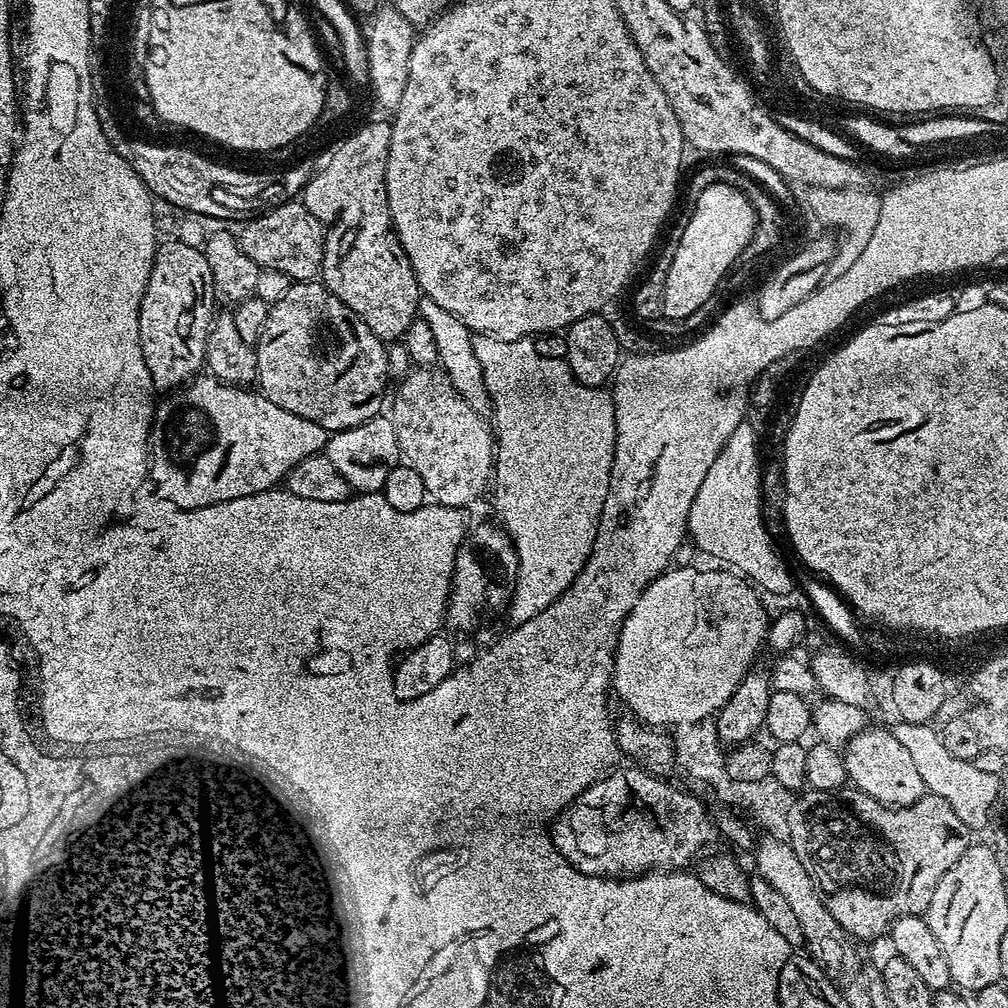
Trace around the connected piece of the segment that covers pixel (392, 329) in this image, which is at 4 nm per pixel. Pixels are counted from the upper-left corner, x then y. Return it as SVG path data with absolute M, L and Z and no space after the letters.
M387 119L376 120L373 124L364 124L357 132L352 132L349 136L344 136L341 140L334 141L329 146L328 153L321 158L320 165L315 165L313 174L308 179L308 185L306 185L302 193L302 203L306 206L306 210L310 210L310 214L314 214L314 218L318 218L318 222L322 222L326 229L324 234L324 266L322 269L322 283L324 287L329 288L354 314L358 314L358 318L362 318L362 322L366 322L366 326L370 326L373 337L377 341L380 339L380 342L388 342L384 340L399 341L403 337L404 331L410 326L412 320L418 316L422 295L418 278L410 266L410 258L406 258L406 250L401 246L400 238L392 227L392 215L390 214L390 206L386 198L386 162L390 154L391 133L392 125Z

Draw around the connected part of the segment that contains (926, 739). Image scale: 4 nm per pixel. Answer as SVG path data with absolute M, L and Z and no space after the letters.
M920 730L917 738L914 739L912 744L906 744L906 750L909 751L910 758L913 759L914 766L917 767L918 774L922 777L922 782L925 789L933 796L944 798L946 802L950 803L954 808L955 813L958 814L962 822L973 832L979 832L988 822L992 808L998 798L1000 792L1001 779L997 775L986 774L974 767L973 761L955 758L947 750L943 737L936 731L928 731L927 734L924 730Z

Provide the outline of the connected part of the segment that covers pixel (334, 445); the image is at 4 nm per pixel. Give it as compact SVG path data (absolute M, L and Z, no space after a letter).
M369 415L362 423L355 424L341 432L333 432L328 437L326 455L330 462L346 478L349 489L353 493L380 492L386 478L401 463L398 434L394 430L394 422L387 416Z

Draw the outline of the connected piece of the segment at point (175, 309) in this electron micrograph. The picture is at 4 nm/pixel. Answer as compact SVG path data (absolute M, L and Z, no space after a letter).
M172 240L156 250L150 278L140 303L140 355L150 370L153 389L176 390L187 385L205 367L206 338L212 327L214 285L210 262L192 244Z

